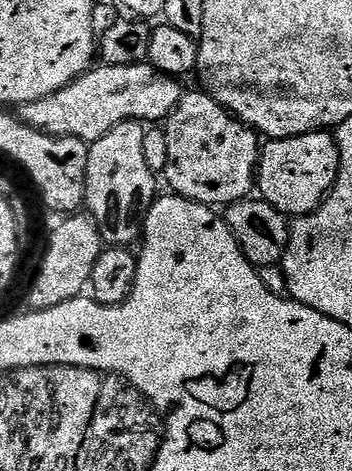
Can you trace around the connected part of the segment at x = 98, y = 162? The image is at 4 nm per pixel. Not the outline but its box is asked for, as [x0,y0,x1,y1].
[83,120,159,246]

